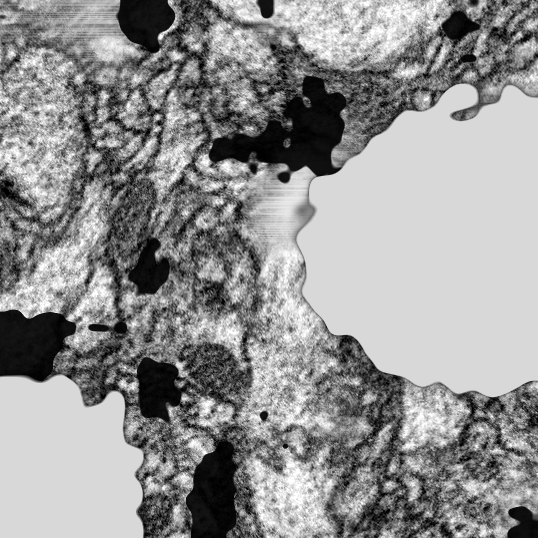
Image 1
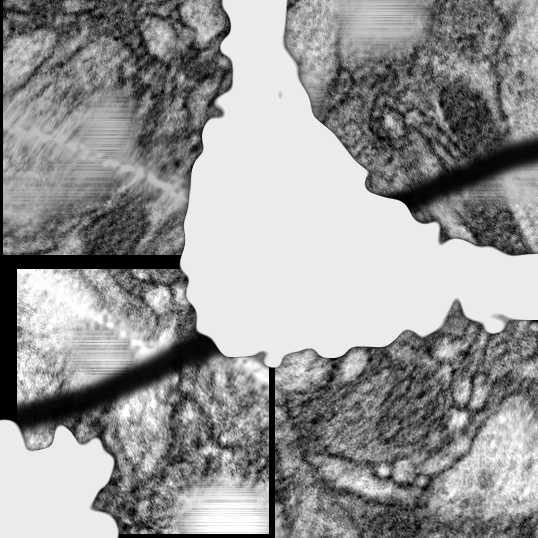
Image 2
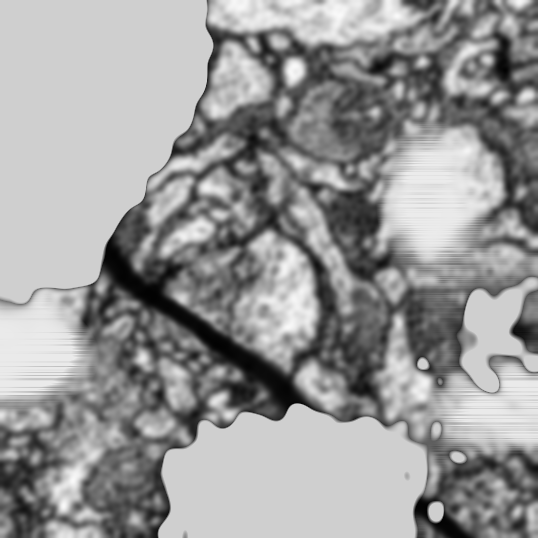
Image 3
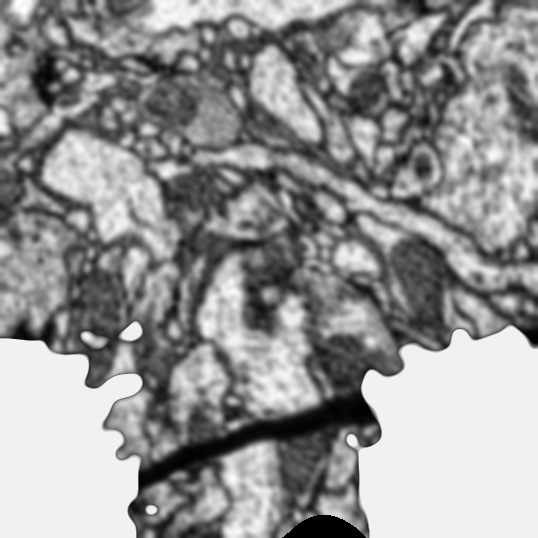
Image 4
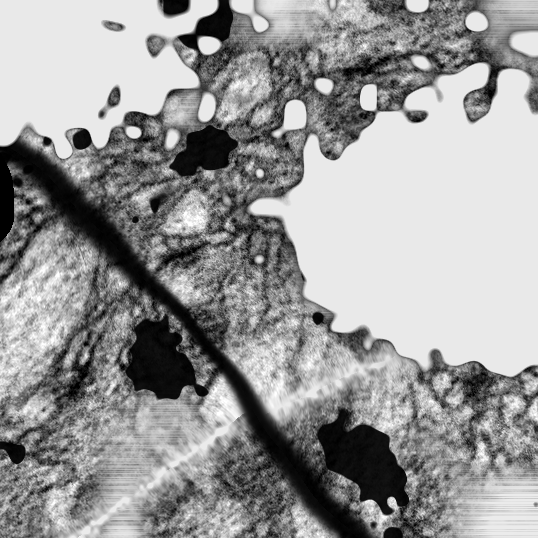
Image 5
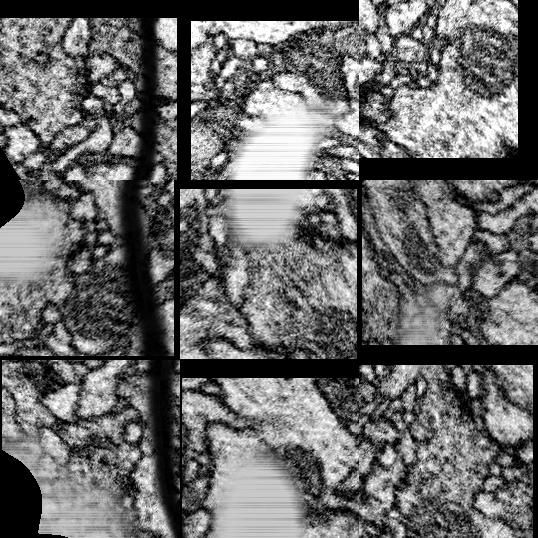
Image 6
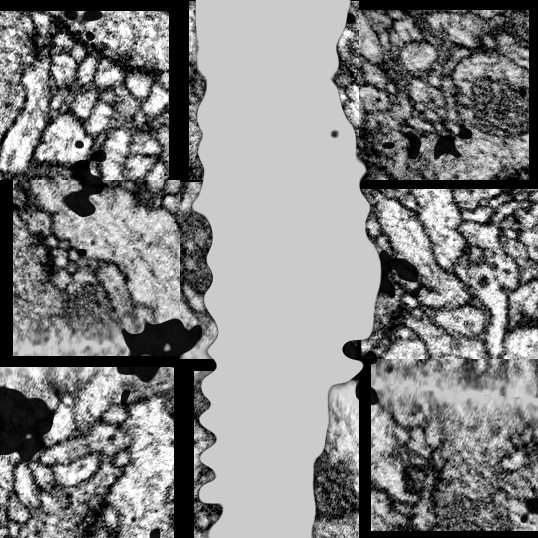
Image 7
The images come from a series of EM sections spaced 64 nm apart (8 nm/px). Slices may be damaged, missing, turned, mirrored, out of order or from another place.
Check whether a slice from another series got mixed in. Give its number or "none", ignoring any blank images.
none

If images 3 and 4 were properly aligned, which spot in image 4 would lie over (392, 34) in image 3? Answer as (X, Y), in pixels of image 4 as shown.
(144, 30)

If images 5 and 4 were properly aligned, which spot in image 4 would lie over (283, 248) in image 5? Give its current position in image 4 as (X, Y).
(238, 257)

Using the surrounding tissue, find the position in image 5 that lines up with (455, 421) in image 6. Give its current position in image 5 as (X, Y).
(89, 397)

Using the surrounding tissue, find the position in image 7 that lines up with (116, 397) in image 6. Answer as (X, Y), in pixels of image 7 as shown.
(99, 419)

